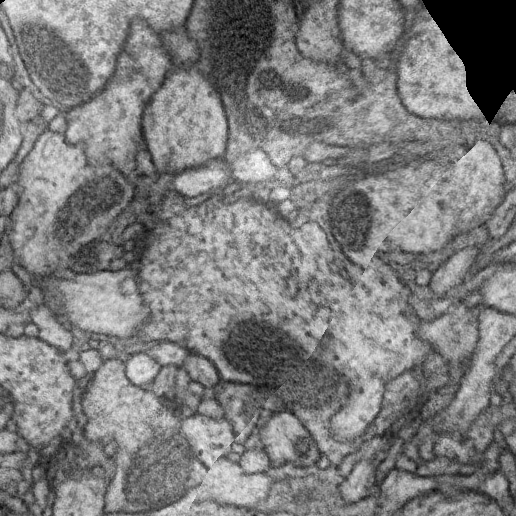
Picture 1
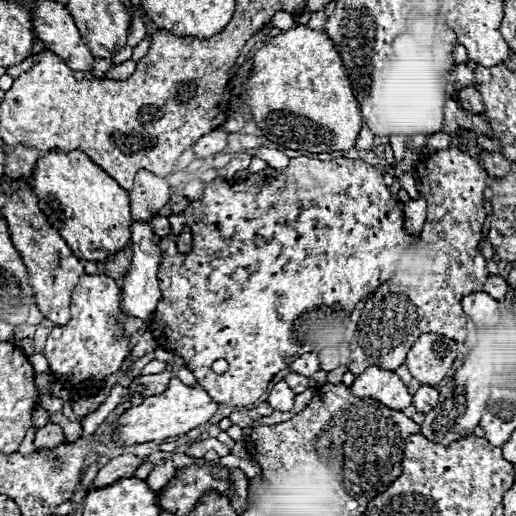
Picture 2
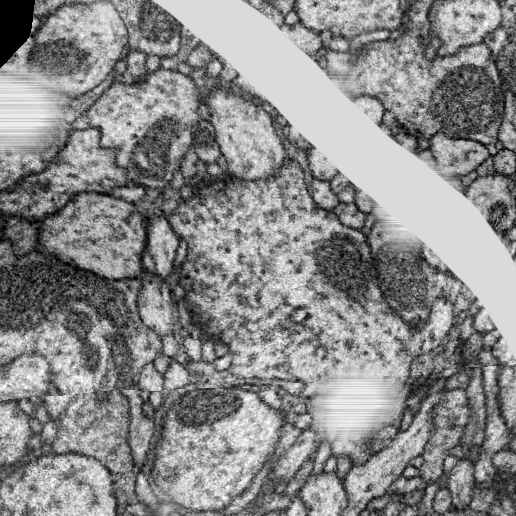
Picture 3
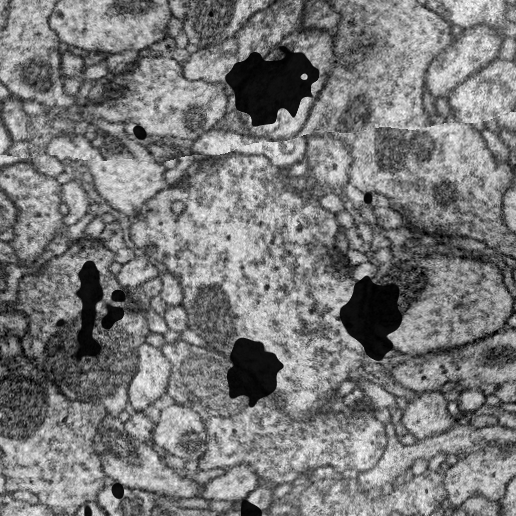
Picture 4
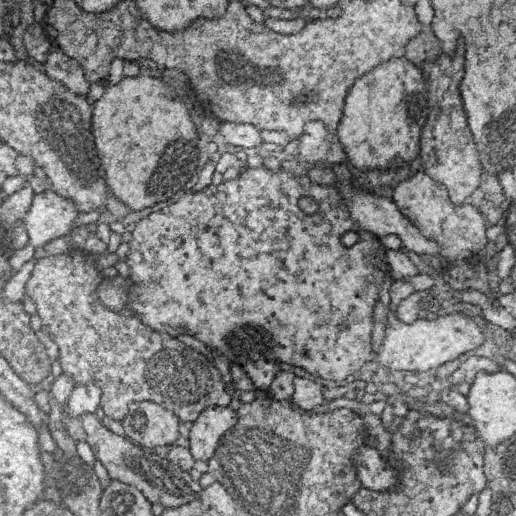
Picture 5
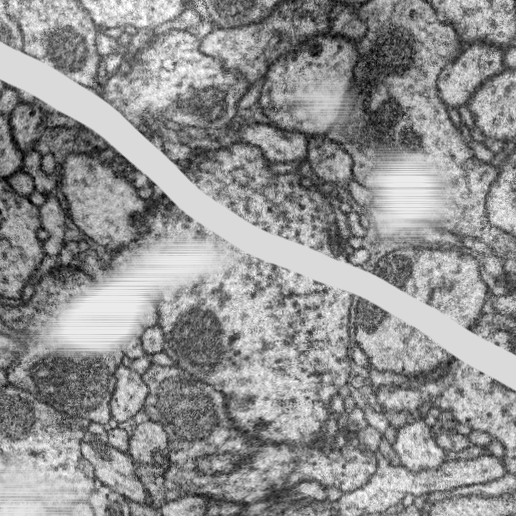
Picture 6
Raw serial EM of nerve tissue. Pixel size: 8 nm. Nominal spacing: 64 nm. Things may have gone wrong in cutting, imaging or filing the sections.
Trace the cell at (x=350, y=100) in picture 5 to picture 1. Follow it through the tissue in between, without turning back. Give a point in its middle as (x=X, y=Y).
(x=186, y=126)

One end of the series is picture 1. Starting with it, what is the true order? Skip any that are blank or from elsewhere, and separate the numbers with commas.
1, 3, 6, 4, 2, 5

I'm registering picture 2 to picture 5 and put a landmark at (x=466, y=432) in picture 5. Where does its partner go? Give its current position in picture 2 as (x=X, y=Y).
(x=166, y=511)

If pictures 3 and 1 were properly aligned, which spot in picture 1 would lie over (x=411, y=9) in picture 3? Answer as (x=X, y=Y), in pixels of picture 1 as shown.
(x=61, y=447)

